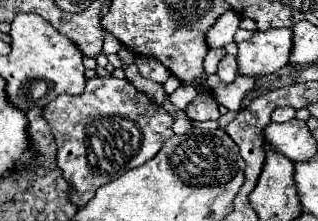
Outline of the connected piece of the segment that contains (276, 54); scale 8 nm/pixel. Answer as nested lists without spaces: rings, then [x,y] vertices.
[[[276,28],[270,32],[254,32],[246,42],[238,44],[238,76],[260,78],[274,74],[288,64],[292,48],[292,30]]]

